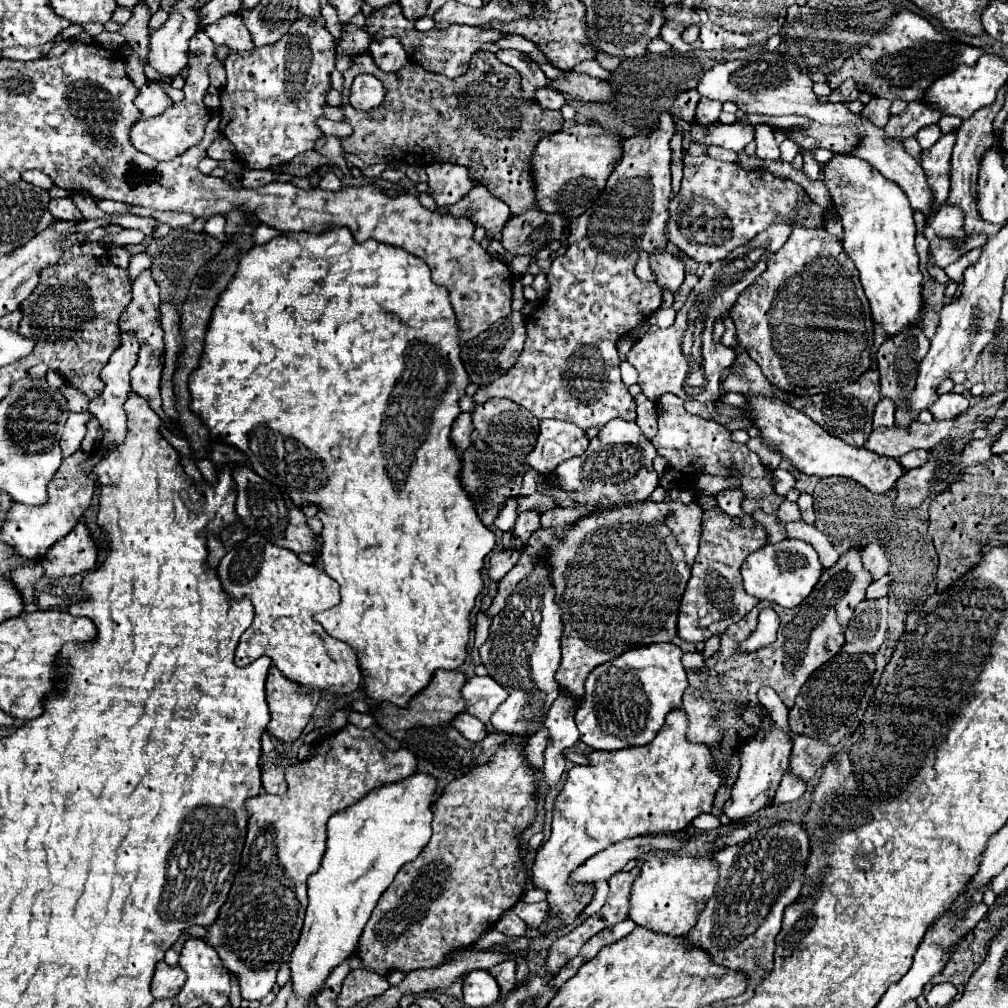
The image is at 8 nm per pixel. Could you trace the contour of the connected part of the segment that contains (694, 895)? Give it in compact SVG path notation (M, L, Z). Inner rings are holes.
M715 851L701 857L667 855L665 859L645 859L641 865L641 875L635 879L631 889L629 917L637 925L655 929L659 933L687 935L687 931L699 919L699 913L705 909L705 903L713 897L719 881L719 865L715 863L713 853Z

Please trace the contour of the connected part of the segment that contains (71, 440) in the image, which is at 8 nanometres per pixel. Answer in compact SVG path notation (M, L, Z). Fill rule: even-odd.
M83 411L79 415L69 415L67 423L65 423L65 431L63 431L63 437L59 441L61 449L63 449L63 455L69 457L71 453L79 451L81 449L81 441L85 437L85 431L87 431L87 423L93 419L93 415L89 411Z

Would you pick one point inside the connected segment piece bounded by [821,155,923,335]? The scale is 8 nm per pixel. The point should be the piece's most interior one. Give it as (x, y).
(880, 232)

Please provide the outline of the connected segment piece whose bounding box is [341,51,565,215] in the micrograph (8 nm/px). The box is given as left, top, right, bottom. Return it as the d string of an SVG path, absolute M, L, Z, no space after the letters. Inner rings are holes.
M365 51L351 57L351 65L345 69L343 79L343 121L353 127L353 133L341 139L345 153L357 155L369 165L385 161L388 168L394 169L398 169L398 160L406 166L451 161L471 169L475 167L477 181L491 189L495 197L503 199L513 215L519 215L537 203L531 157L537 143L545 135L559 131L565 119L559 111L545 111L537 101L523 99L519 73L513 67L503 65L495 53L473 53L467 73L457 79L447 79L423 71L419 63L409 63L395 73L383 73L375 67L371 53ZM359 73L375 75L387 89L385 101L371 111L357 111L349 105L349 75Z

